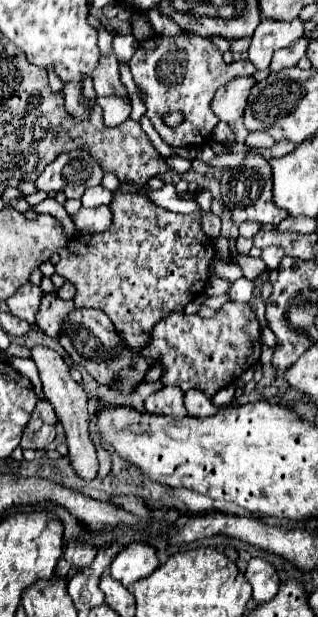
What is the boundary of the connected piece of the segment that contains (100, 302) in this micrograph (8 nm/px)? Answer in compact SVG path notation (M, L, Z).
M123 190L113 192L109 208L113 212L113 222L105 232L81 234L77 238L66 238L63 235L61 240L57 240L59 242L57 252L53 250L50 252L61 256L57 272L75 286L75 298L73 298L75 306L103 310L113 322L115 332L123 340L125 348L137 352L137 356L131 358L133 366L121 370L119 376L121 380L117 378L113 384L117 392L131 394L145 380L145 374L153 366L153 360L141 356L141 350L145 348L145 344L151 342L151 332L155 324L165 320L171 312L183 312L185 306L205 290L211 276L209 266L213 264L217 250L213 238L209 238L201 228L201 214L173 214L161 210L151 200L147 200L147 196L139 192L123 192Z

